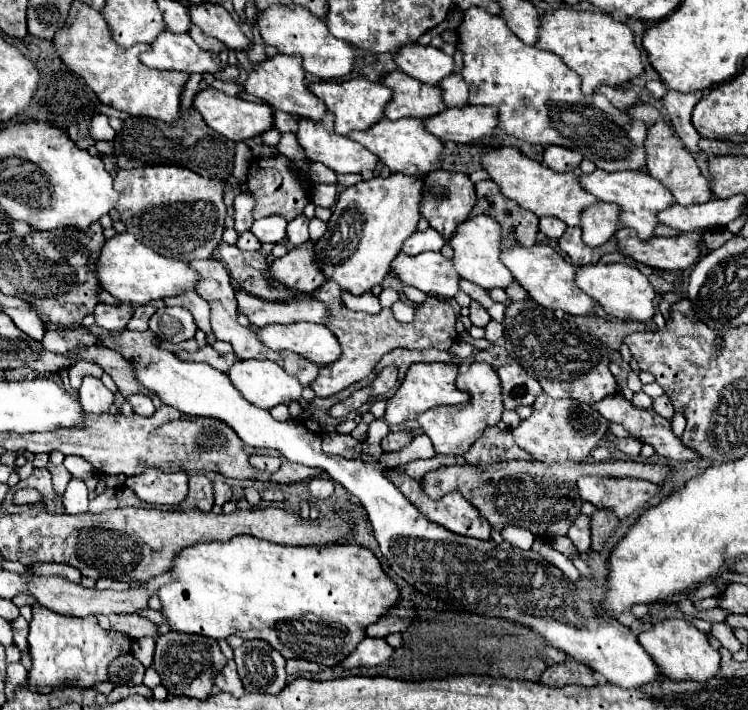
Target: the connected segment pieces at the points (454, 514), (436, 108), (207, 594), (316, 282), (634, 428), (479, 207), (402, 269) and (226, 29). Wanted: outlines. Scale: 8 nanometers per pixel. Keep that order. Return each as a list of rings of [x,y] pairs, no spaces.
[[[385,469],[385,477],[389,477],[389,481],[433,523],[445,527],[451,533],[463,535],[463,537],[473,537],[473,539],[489,539],[491,533],[491,525],[481,517],[481,513],[477,513],[477,509],[457,491],[447,493],[445,497],[441,497],[439,501],[433,501],[425,491],[423,491],[423,481],[421,479],[413,479],[407,473],[399,471],[399,469]]]
[[[393,71],[385,75],[381,83],[393,89],[393,101],[385,107],[387,119],[401,119],[401,117],[427,119],[447,109],[439,87],[415,81],[403,71]]]
[[[237,535],[231,541],[201,541],[201,543],[183,547],[175,555],[169,575],[173,577],[173,581],[163,585],[157,593],[161,599],[161,615],[167,619],[167,625],[171,631],[187,633],[187,635],[193,635],[193,633],[205,635],[211,639],[221,639],[221,637],[229,637],[229,635],[239,635],[243,639],[263,639],[269,645],[273,645],[273,649],[277,649],[285,659],[309,659],[309,661],[315,661],[315,663],[327,665],[327,667],[333,667],[339,661],[343,661],[343,657],[349,651],[353,651],[355,645],[365,637],[367,625],[377,621],[377,617],[381,617],[381,613],[385,613],[385,609],[389,609],[389,605],[395,605],[399,601],[399,589],[383,573],[377,557],[367,547],[357,545],[357,543],[325,545],[325,547],[291,547],[291,545],[283,547],[283,545],[263,541],[263,539],[255,539],[251,535]]]
[[[311,243],[301,245],[301,249],[291,249],[285,257],[275,259],[269,265],[269,273],[285,289],[299,293],[313,293],[325,281],[325,277],[321,277],[313,265]]]
[[[615,393],[613,397],[605,397],[605,401],[599,401],[597,405],[593,405],[593,409],[597,409],[605,419],[613,421],[613,423],[621,423],[627,431],[631,431],[639,441],[651,445],[661,457],[667,459],[675,459],[675,461],[697,461],[699,455],[695,453],[695,449],[683,445],[683,441],[673,433],[669,421],[661,415],[657,415],[655,411],[643,411],[637,409],[635,405],[631,405],[625,397],[621,397],[621,393]]]
[[[479,181],[475,183],[475,191],[477,203],[467,219],[485,213],[501,221],[505,231],[505,247],[531,247],[537,241],[539,217],[535,213],[507,199],[495,181]]]
[[[399,253],[391,265],[397,277],[421,289],[423,293],[433,293],[439,297],[455,297],[461,287],[461,275],[453,267],[453,259],[443,257],[441,253],[419,253],[417,257],[409,257]]]
[[[203,1],[189,7],[191,21],[209,37],[219,39],[233,51],[243,51],[249,47],[249,39],[241,31],[239,23],[225,11],[219,3]]]

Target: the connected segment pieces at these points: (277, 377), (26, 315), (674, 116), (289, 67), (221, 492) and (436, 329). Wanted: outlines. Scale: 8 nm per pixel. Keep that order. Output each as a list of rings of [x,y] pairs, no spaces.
[[[237,361],[227,375],[247,401],[263,409],[273,409],[279,403],[289,405],[303,393],[299,379],[287,375],[275,361]]]
[[[3,309],[3,311],[13,319],[17,329],[21,329],[25,335],[33,337],[35,341],[43,339],[45,325],[41,325],[41,319],[37,317],[37,313],[33,309],[29,309],[29,311],[25,311],[25,309]]]
[[[667,89],[667,95],[663,97],[663,105],[665,105],[667,113],[671,115],[671,123],[677,131],[677,135],[681,137],[681,141],[685,143],[685,147],[691,153],[705,157],[705,153],[699,147],[701,135],[697,133],[697,129],[691,123],[691,111],[701,97],[703,97],[703,91],[681,93],[681,91],[675,91],[675,89]]]
[[[277,55],[273,59],[267,59],[259,65],[255,65],[255,71],[249,73],[247,83],[245,83],[245,91],[263,99],[265,103],[269,103],[273,109],[281,109],[311,121],[321,121],[323,115],[327,113],[325,103],[321,99],[317,99],[309,87],[305,85],[305,69],[303,69],[303,61],[297,55]]]
[[[215,479],[215,481],[213,481],[213,487],[215,487],[215,503],[217,503],[217,505],[223,505],[223,503],[227,503],[227,501],[231,499],[233,489],[231,489],[231,485],[227,485],[223,479]]]
[[[325,281],[321,285],[321,289],[317,289],[313,293],[313,297],[325,301],[325,305],[329,305],[329,309],[333,309],[333,317],[329,319],[329,329],[339,337],[341,345],[343,345],[343,355],[339,357],[339,361],[335,361],[333,365],[327,365],[321,369],[321,377],[317,377],[317,381],[311,383],[311,389],[315,391],[317,397],[333,397],[339,391],[343,391],[345,387],[367,379],[375,365],[381,361],[381,357],[393,349],[405,347],[405,349],[443,349],[447,351],[455,341],[457,341],[457,331],[455,331],[455,311],[449,303],[445,303],[445,299],[435,299],[429,297],[425,303],[417,305],[415,309],[415,318],[411,323],[397,323],[393,319],[391,308],[383,308],[379,315],[369,315],[369,313],[355,313],[345,309],[345,305],[341,303],[341,289],[337,289],[337,285],[333,285],[331,281]]]

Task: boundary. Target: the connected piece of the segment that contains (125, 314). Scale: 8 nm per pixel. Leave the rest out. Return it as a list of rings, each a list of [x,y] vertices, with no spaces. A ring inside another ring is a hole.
[[[99,303],[93,315],[95,315],[95,323],[97,323],[99,327],[121,331],[121,329],[125,329],[127,321],[131,319],[133,307],[131,307],[131,305],[113,307],[113,305],[107,305],[107,303]]]

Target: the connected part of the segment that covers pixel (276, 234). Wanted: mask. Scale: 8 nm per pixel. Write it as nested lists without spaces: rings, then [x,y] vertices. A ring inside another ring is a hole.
[[[271,215],[271,217],[257,219],[257,221],[251,225],[249,231],[251,231],[261,243],[279,243],[279,241],[285,237],[285,227],[287,227],[287,221],[285,221],[283,217]]]

